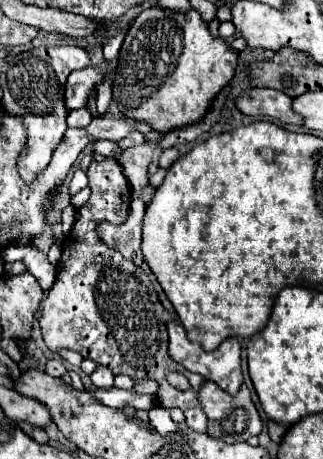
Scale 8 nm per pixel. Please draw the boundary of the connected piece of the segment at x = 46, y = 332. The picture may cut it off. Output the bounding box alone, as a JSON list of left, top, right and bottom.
[38,158,208,432]

